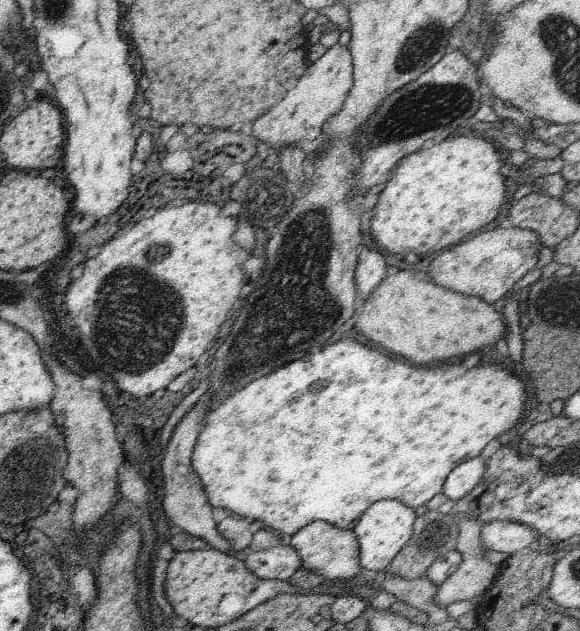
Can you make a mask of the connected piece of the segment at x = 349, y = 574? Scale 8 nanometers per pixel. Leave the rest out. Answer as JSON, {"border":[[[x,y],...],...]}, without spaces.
{"border":[[[315,521],[297,531],[290,539],[290,546],[294,547],[302,559],[302,568],[314,571],[316,575],[323,577],[324,583],[330,579],[330,583],[342,586],[360,573],[359,543],[353,530],[342,529],[332,523]]]}

